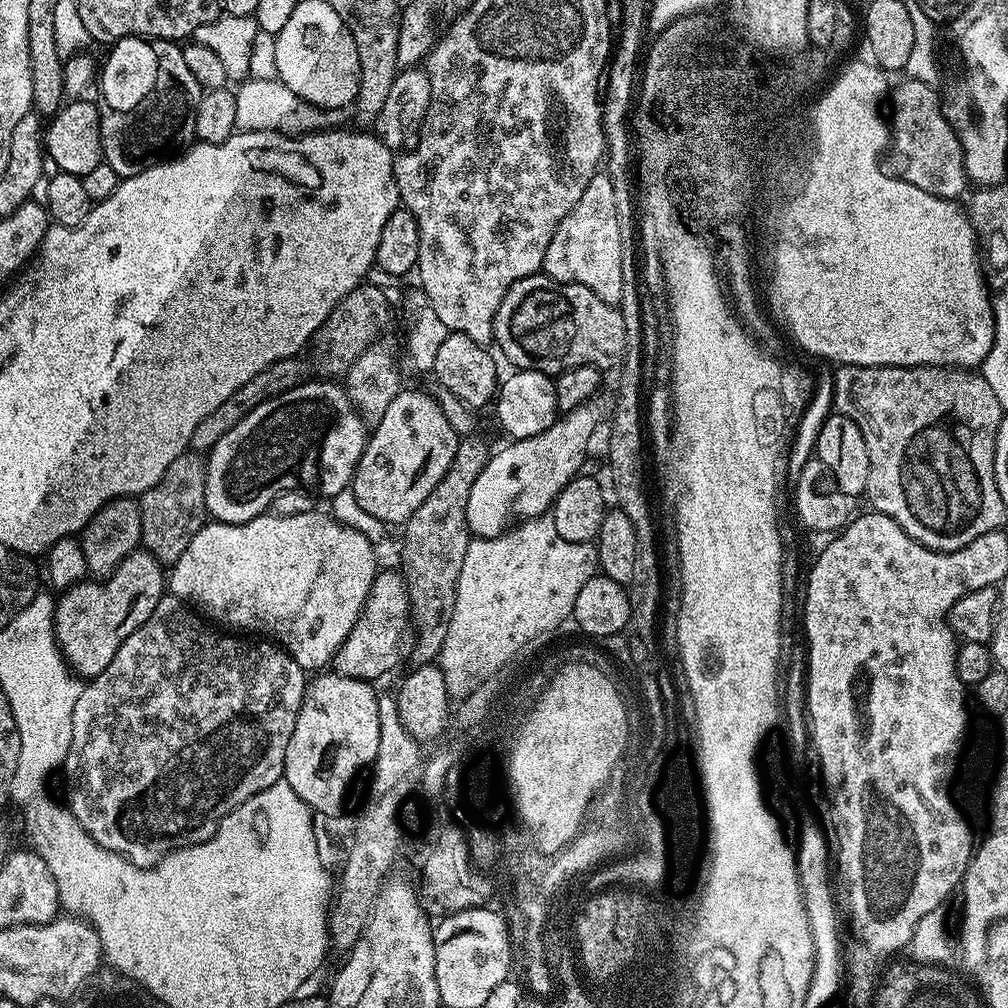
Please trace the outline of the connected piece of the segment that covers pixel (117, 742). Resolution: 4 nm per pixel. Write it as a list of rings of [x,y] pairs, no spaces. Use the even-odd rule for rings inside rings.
[[[171,594],[164,595],[158,606],[154,606],[154,614],[150,614],[150,618],[146,618],[146,622],[142,622],[142,626],[138,626],[138,630],[134,630],[126,642],[122,642],[118,654],[114,654],[114,662],[110,662],[102,674],[91,677],[81,687],[78,702],[74,702],[72,737],[62,765],[64,780],[68,783],[66,807],[74,814],[74,818],[78,818],[82,830],[86,830],[86,834],[98,842],[98,846],[126,857],[139,868],[159,864],[166,850],[176,850],[193,843],[197,839],[196,832],[203,830],[204,823],[211,818],[212,811],[219,804],[219,813],[228,815],[254,794],[266,790],[266,786],[274,786],[284,778],[286,746],[290,746],[290,734],[294,734],[294,722],[306,691],[305,669],[294,662],[289,652],[267,638],[252,638],[248,642],[234,636],[222,636],[207,626],[210,627],[184,601]]]

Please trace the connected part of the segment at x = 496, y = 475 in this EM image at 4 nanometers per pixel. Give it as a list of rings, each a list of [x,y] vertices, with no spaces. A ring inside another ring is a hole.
[[[599,399],[587,400],[582,406],[563,413],[549,428],[542,430],[542,434],[534,434],[530,438],[512,440],[505,448],[491,453],[474,486],[470,489],[469,501],[466,505],[466,518],[471,535],[476,538],[489,540],[508,531],[517,522],[532,520],[535,516],[543,516],[551,509],[561,490],[572,481],[575,476],[581,475],[584,464],[583,452],[587,450],[600,419],[605,419],[606,408],[599,404]]]

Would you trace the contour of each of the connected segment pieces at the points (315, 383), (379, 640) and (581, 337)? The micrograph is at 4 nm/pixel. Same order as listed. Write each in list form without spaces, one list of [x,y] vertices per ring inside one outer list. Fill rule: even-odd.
[[[328,378],[315,379],[254,406],[254,410],[250,410],[238,426],[226,430],[207,453],[206,506],[213,521],[221,524],[250,522],[255,516],[265,515],[274,498],[286,490],[303,488],[317,497],[331,498],[351,485],[364,446],[368,443],[369,429],[339,383]]]
[[[377,571],[354,630],[350,630],[346,642],[336,651],[335,671],[341,676],[376,682],[379,676],[394,671],[404,652],[411,653],[413,648],[414,629],[412,607],[408,604],[407,582],[399,571]]]
[[[537,274],[506,290],[492,319],[492,339],[513,369],[538,370],[555,378],[578,366],[616,370],[622,362],[625,323],[617,305],[607,304],[594,290]]]

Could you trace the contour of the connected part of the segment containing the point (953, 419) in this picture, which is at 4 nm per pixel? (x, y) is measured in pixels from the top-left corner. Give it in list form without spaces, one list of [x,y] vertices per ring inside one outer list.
[[[842,364],[835,369],[833,375],[833,398],[835,411],[841,416],[850,418],[862,430],[862,438],[866,438],[866,451],[870,453],[870,474],[866,478],[866,500],[877,512],[886,514],[902,526],[902,530],[910,538],[917,540],[922,546],[933,548],[936,552],[956,552],[965,548],[974,538],[982,538],[982,534],[994,532],[1005,527],[1006,509],[1002,506],[1002,498],[998,495],[998,482],[994,478],[994,442],[998,434],[998,422],[1002,409],[998,398],[982,383],[981,377],[972,370],[955,368],[935,368],[934,366],[914,366],[913,368],[891,368],[890,366],[866,366],[865,364]]]

